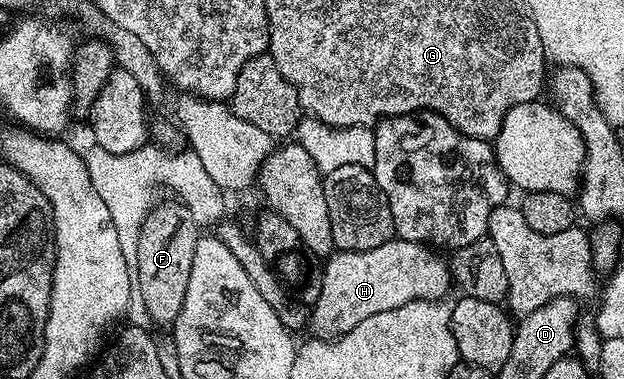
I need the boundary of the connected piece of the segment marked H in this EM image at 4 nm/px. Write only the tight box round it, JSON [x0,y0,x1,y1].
[310,237,453,340]

